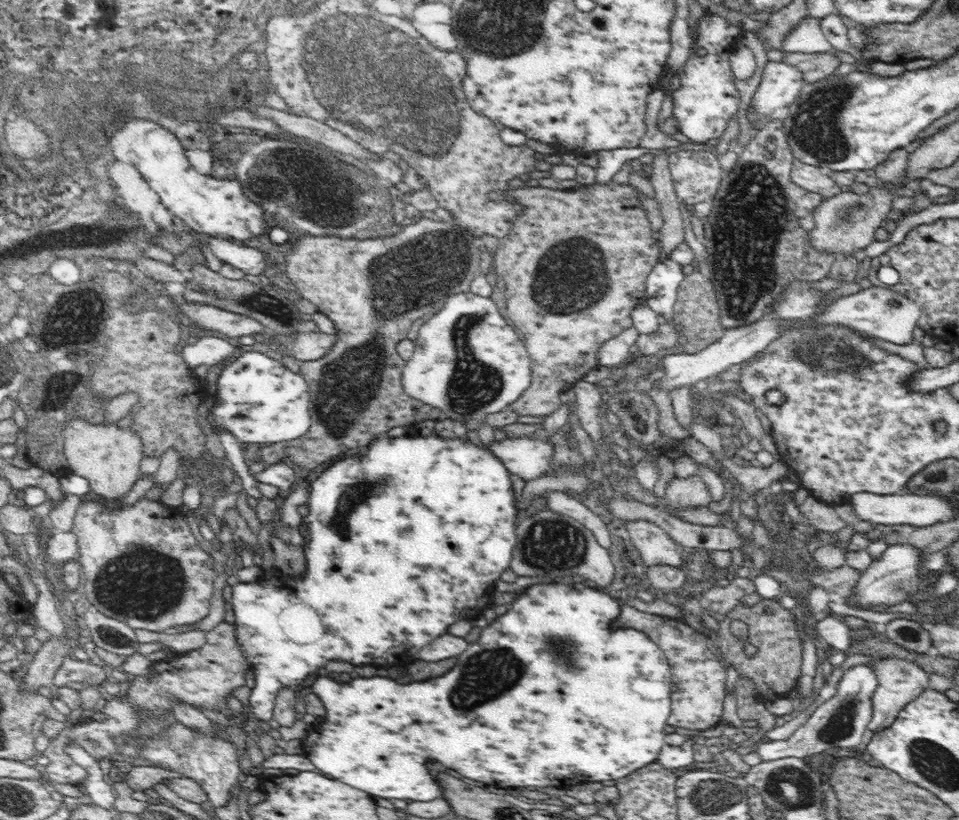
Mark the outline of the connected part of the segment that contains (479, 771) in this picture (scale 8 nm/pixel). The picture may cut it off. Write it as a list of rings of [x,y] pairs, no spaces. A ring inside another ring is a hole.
[[[536,584],[522,592],[522,596],[512,604],[512,608],[500,616],[494,624],[482,629],[477,641],[470,643],[472,650],[464,650],[456,664],[448,674],[441,675],[426,682],[414,684],[398,684],[386,674],[382,676],[366,676],[354,678],[350,682],[336,682],[332,678],[316,678],[312,684],[312,692],[320,698],[326,708],[320,718],[320,725],[308,727],[303,738],[302,752],[322,774],[332,776],[352,788],[364,790],[372,796],[382,798],[400,798],[400,800],[424,801],[440,798],[441,786],[432,774],[426,770],[426,760],[436,760],[446,768],[456,770],[458,774],[482,780],[484,784],[494,784],[498,788],[520,788],[520,786],[556,786],[556,788],[572,788],[578,783],[602,782],[603,780],[618,781],[628,774],[656,761],[661,748],[666,745],[664,726],[670,716],[671,707],[671,670],[662,649],[647,634],[633,628],[612,627],[619,617],[622,601],[602,593],[599,589],[586,588],[584,584],[564,586],[564,584]]]

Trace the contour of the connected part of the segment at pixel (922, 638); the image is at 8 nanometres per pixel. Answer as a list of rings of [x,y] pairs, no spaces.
[[[893,619],[881,626],[881,630],[892,642],[909,651],[924,654],[932,646],[930,633],[914,619]]]

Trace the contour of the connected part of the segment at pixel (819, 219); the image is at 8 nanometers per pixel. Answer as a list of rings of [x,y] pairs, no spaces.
[[[876,184],[865,194],[857,188],[825,198],[812,214],[815,226],[808,233],[809,244],[816,250],[834,254],[850,254],[865,249],[875,240],[876,229],[892,210],[892,202],[896,195],[894,189],[886,189]]]

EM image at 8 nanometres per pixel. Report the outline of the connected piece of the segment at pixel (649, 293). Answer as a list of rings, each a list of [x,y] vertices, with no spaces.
[[[670,258],[656,263],[647,276],[644,304],[664,316],[666,322],[672,321],[675,316],[673,306],[684,277],[682,265]]]

